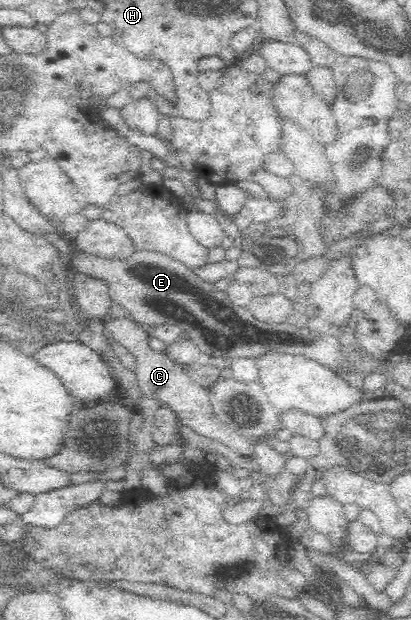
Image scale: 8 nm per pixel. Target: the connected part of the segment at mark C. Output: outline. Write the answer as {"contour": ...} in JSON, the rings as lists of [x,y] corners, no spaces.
{"contour":[[[103,316],[101,318],[103,334],[105,338],[113,343],[117,343],[127,349],[136,358],[135,372],[136,386],[145,397],[156,398],[171,409],[182,423],[182,426],[189,426],[197,434],[205,438],[213,438],[217,442],[223,442],[225,446],[233,448],[239,454],[251,454],[253,444],[235,432],[231,432],[225,425],[213,418],[213,410],[209,402],[208,391],[191,383],[190,379],[184,374],[182,365],[163,352],[156,351],[150,345],[150,334],[145,331],[143,325],[137,322],[134,317]]]}

